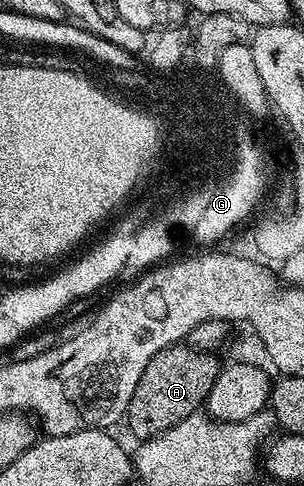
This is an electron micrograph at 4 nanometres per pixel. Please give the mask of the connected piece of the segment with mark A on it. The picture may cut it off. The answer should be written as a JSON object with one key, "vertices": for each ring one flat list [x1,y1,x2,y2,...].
{"vertices":[[187,345,167,347,150,357,150,365,142,369,138,389,134,389,134,397,130,397,126,412,126,424,137,435,137,440,147,441,166,433,166,429,197,414,205,406,222,366,221,360,215,358,217,356,213,352,200,351]]}

